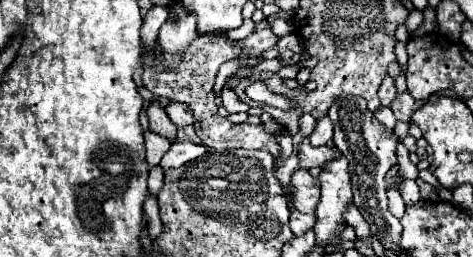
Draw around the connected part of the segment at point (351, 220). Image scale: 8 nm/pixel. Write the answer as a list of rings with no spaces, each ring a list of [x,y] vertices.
[[[348,204],[348,208],[344,210],[344,220],[346,220],[348,226],[352,226],[356,230],[358,238],[364,238],[364,236],[370,234],[370,228],[366,226],[366,220],[358,212],[358,208],[354,208],[354,204]]]

